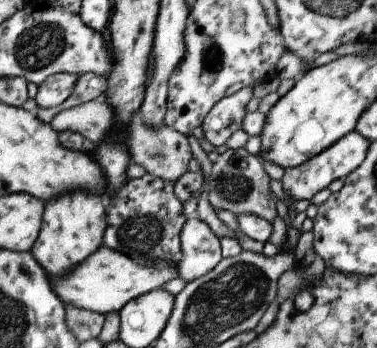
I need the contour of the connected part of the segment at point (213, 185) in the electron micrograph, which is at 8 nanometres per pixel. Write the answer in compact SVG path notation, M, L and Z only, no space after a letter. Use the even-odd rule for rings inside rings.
M244 146L227 148L212 158L211 171L207 183L207 201L213 210L223 210L238 216L251 214L272 223L276 214L275 196L269 191L270 177L263 169L261 159L248 153Z

